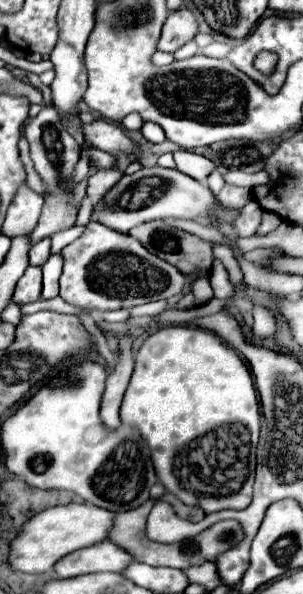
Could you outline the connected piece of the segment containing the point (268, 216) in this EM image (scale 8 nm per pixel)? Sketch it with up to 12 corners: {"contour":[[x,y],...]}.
{"contour":[[263,212],[257,234],[267,234],[275,230],[281,216],[273,212]]}

